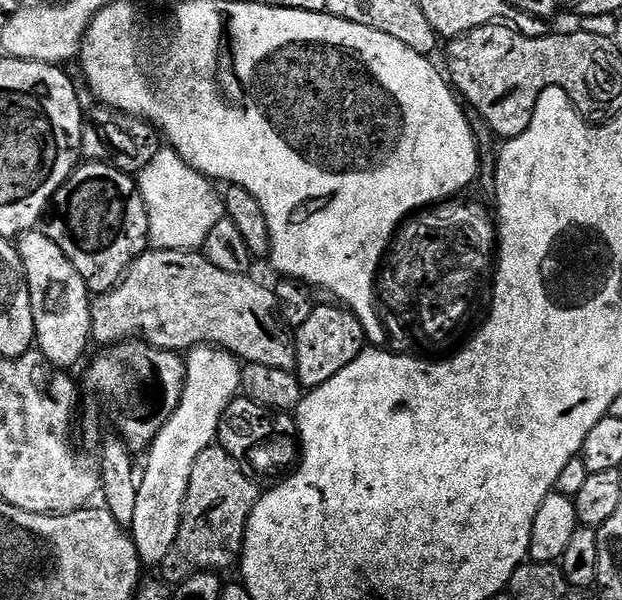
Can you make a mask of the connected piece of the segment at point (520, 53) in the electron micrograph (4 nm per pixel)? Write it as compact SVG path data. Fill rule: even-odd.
M503 22L469 32L448 44L451 45L447 48L446 71L450 83L473 112L475 107L474 115L479 115L502 138L519 136L527 129L537 106L537 98L544 88L559 88L563 84L579 84L579 88L583 88L583 80L579 80L579 76L583 76L583 72L591 72L591 68L603 68L603 64L599 64L599 56L591 56L591 48L595 48L591 40L558 40L555 34L535 40L531 36L522 36L514 27Z

